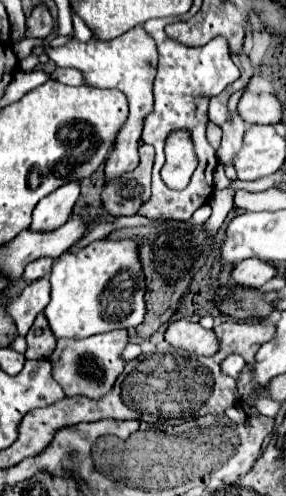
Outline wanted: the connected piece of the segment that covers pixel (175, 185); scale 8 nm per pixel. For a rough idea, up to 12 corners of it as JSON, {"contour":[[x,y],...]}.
{"contour":[[185,130],[171,132],[165,144],[163,182],[183,190],[197,168]]}

